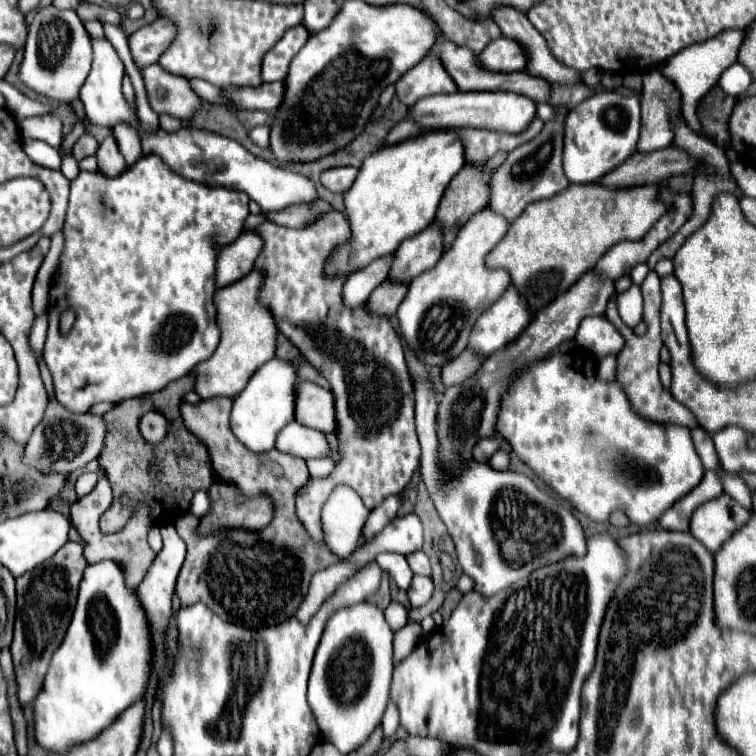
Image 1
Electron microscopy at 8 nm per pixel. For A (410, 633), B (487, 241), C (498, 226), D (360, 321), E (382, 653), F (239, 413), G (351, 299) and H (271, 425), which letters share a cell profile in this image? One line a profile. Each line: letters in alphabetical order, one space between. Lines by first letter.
A
B C
D
E
F H
G

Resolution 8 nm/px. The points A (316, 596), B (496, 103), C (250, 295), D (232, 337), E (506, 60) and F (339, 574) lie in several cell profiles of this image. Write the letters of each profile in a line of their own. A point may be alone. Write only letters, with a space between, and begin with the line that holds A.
A F
B
C D
E

